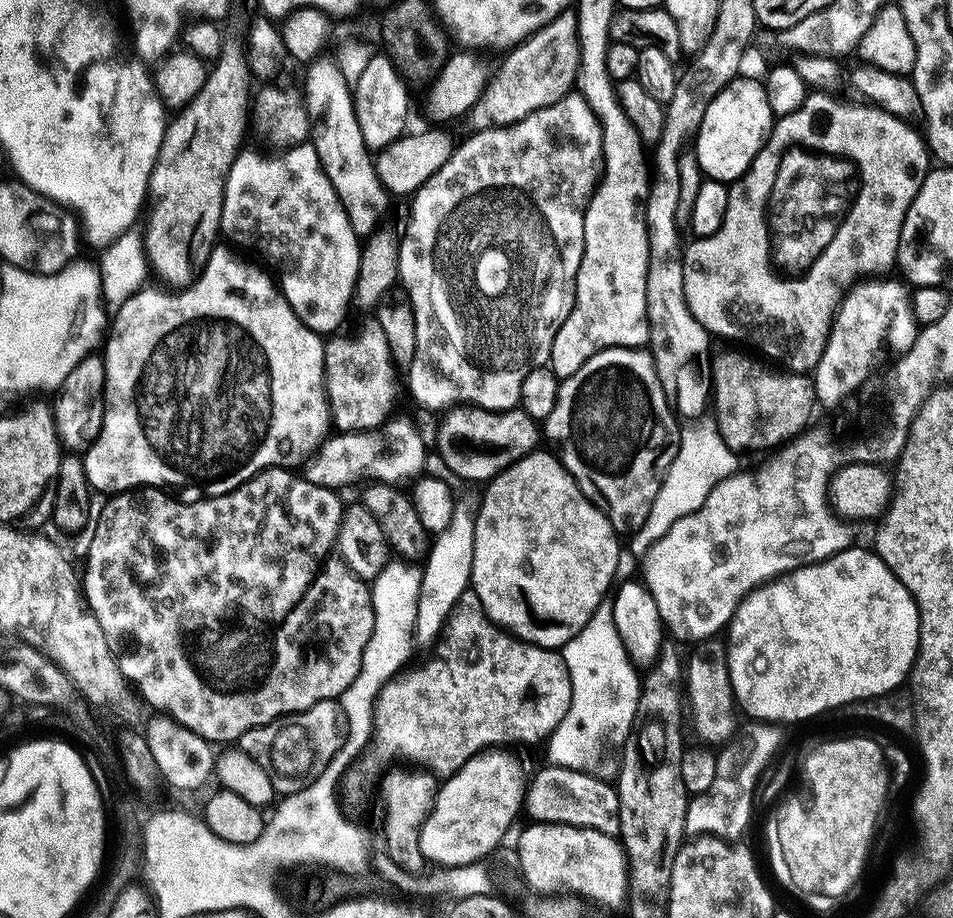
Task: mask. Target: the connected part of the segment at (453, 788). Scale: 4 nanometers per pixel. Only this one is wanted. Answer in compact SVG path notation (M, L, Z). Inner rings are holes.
M485 750L466 762L454 775L447 777L436 789L436 800L420 827L420 850L425 861L432 866L464 867L483 861L499 846L508 832L508 827L522 810L525 781L516 777L516 764L504 750Z

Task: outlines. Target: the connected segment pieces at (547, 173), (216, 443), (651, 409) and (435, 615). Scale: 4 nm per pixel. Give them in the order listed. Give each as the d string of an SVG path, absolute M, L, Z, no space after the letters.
M569 94L550 106L542 106L542 110L534 110L534 114L505 128L472 132L469 137L469 140L462 141L460 145L457 143L451 149L449 160L411 197L412 213L408 216L404 236L399 237L400 257L396 270L399 283L404 283L416 327L416 353L414 362L406 369L406 376L413 398L424 408L448 410L460 405L482 408L486 412L508 412L519 405L526 376L535 368L548 364L554 334L558 334L562 322L566 322L566 318L570 318L570 310L574 310L576 275L584 249L584 211L588 208L588 199L596 190L604 147L600 124L579 94Z
M213 247L211 256L205 259L204 267L200 269L196 279L179 291L145 286L122 307L115 309L116 321L113 324L111 321L110 331L102 348L106 366L104 421L98 438L83 453L89 489L96 491L97 488L103 494L117 494L146 488L181 488L188 492L189 501L207 500L210 496L233 492L266 468L295 466L296 463L299 465L305 458L312 456L329 435L330 413L324 390L325 341L321 333L312 332L300 321L290 302L286 302L286 298L280 293L277 281L263 267L255 268L254 265L231 256L227 252L229 249L224 248Z
M607 348L591 356L584 363L583 371L592 373L581 384L580 372L560 381L558 402L554 402L554 410L543 420L542 432L560 447L559 459L564 469L576 479L585 498L606 514L617 534L631 534L646 522L650 506L654 506L654 498L658 498L664 475L678 454L682 424L658 378L651 351Z
M458 506L454 510L454 518L450 518L450 526L446 530L435 533L430 547L427 549L428 561L422 564L420 573L420 593L418 594L418 614L416 615L416 631L414 640L417 645L431 645L444 631L444 624L448 621L448 615L452 608L462 598L464 592L469 591L472 582L472 563L474 562L474 526L476 525L473 513L467 512L464 506Z

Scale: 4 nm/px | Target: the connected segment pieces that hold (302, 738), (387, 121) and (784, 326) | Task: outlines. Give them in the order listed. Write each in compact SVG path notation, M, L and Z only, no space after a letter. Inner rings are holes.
M323 700L301 712L291 712L288 716L279 716L277 720L271 720L254 730L246 730L246 734L239 738L238 747L254 762L258 762L258 766L274 766L266 770L266 778L270 778L274 790L285 797L304 788L302 774L298 772L298 752L308 750L308 742L316 742L314 730L322 730L322 738L328 738L328 744L322 746L328 748L332 760L342 743L342 713L336 700Z
M372 54L362 76L354 85L354 101L358 128L369 150L381 150L405 135L408 127L408 88L395 62L387 54Z
M812 90L812 91L809 91L809 92L808 92L808 93L807 93L807 95L805 95L805 98L804 98L804 103L803 103L803 104L801 104L801 105L800 105L800 107L798 107L798 108L795 108L795 110L794 110L794 111L793 111L793 112L791 112L791 113L790 113L790 114L786 114L786 115L785 115L785 116L782 116L782 117L779 117L779 119L777 119L777 120L776 120L776 121L775 121L775 123L773 123L773 126L772 126L772 131L771 131L771 132L769 132L769 134L768 134L768 139L767 139L767 140L765 140L765 141L764 141L764 144L763 144L763 145L762 145L762 147L761 147L761 148L760 148L760 149L759 149L759 150L758 150L758 154L757 154L757 155L756 155L756 157L754 157L754 159L753 159L753 160L752 160L752 165L750 165L750 167L748 167L748 168L747 168L747 170L745 170L745 172L744 172L744 173L743 173L743 174L742 174L742 175L741 175L741 176L740 176L740 177L738 177L738 179L737 179L737 180L734 180L734 181L731 181L731 184L730 184L730 187L729 187L729 189L728 189L728 201L727 201L727 202L726 202L726 214L725 214L725 215L724 215L724 217L723 217L723 218L722 218L722 226L721 226L721 227L720 227L720 228L719 228L719 229L718 229L718 231L716 231L716 232L715 232L715 233L714 233L714 234L710 234L710 235L709 235L709 236L702 236L702 237L699 237L699 238L696 238L696 239L693 239L693 240L692 240L692 241L691 241L691 242L692 242L692 243L693 243L693 244L692 244L692 245L690 245L690 246L689 246L689 248L688 248L688 245L687 245L687 247L685 247L685 248L684 248L684 249L683 249L683 253L684 253L684 285L685 285L685 286L686 286L686 302L687 302L687 303L688 303L688 309L689 309L689 310L690 310L690 314L694 314L694 318L698 318L698 322L702 322L702 326L703 326L703 327L704 327L704 329L706 329L706 331L707 331L707 332L708 332L708 333L710 333L710 334L711 334L711 335L712 335L712 336L713 336L713 337L716 337L716 336L725 336L725 338L726 338L726 339L728 339L728 340L745 340L745 342L746 342L746 343L748 343L748 344L749 344L749 346L748 346L748 345L747 345L747 347L748 347L748 348L749 348L749 349L752 349L752 348L757 348L757 350L756 350L756 349L752 349L752 350L755 350L755 351L756 351L756 352L757 352L757 353L759 353L759 355L760 355L760 356L761 356L761 357L764 357L764 356L769 356L769 358L768 358L768 357L764 357L764 358L767 358L767 359L768 359L768 360L769 360L769 361L772 361L772 360L777 360L777 362L778 362L778 363L780 363L780 364L777 364L777 365L779 365L779 367L780 367L780 368L781 368L781 369L784 369L784 370L787 370L787 371L789 371L789 372L798 372L798 373L801 373L801 374L808 374L808 373L811 373L811 372L812 372L812 371L813 371L813 370L814 370L814 369L816 369L816 367L817 367L817 366L818 366L818 362L819 362L819 361L820 361L820 359L821 359L821 358L822 358L822 350L826 350L826 342L827 342L827 341L828 341L828 335L829 335L829 334L830 334L830 330L831 330L831 329L832 329L832 318L833 318L833 316L834 316L834 315L835 315L835 312L836 312L836 309L837 309L837 308L838 308L838 307L839 307L839 305L840 305L840 302L841 302L841 299L842 299L842 293L843 293L843 292L844 292L844 291L845 291L845 289L847 289L847 288L848 288L848 287L849 287L849 285L851 285L851 284L852 284L852 283L853 283L853 282L854 282L854 281L857 281L857 280L858 280L858 279L859 279L859 278L866 278L866 277L869 277L869 276L870 276L870 275L871 275L871 274L884 274L884 273L887 273L887 272L884 272L884 271L886 271L886 270L887 270L887 268L888 268L888 267L890 267L890 266L891 266L891 267L893 267L893 265L895 265L895 264L896 264L896 251L897 251L897 250L898 250L898 238L899 238L899 237L900 237L900 235L901 235L901 234L902 234L902 222L903 222L903 221L904 221L904 219L905 219L905 218L906 218L906 210L910 210L910 202L914 202L914 198L915 198L915 197L916 197L916 195L917 195L917 194L918 194L918 190L919 190L919 189L920 189L920 187L921 187L921 186L922 186L922 182L923 182L923 181L924 181L924 179L926 179L926 177L928 177L928 173L929 173L929 171L930 171L930 163L929 163L929 164L928 164L928 160L929 160L929 161L930 161L930 153L929 153L929 150L928 150L928 146L927 146L927 143L926 143L926 140L925 140L925 137L924 137L924 136L923 136L923 135L921 135L921 133L920 133L920 132L919 132L919 131L917 131L917 129L916 129L916 132L917 132L917 133L916 133L916 132L915 132L915 130L914 130L914 129L912 129L912 128L911 128L911 126L910 126L910 125L908 125L908 124L911 124L911 123L909 123L909 121L908 121L908 120L907 120L907 119L904 119L904 118L901 118L901 117L898 117L898 116L895 116L895 115L894 115L894 114L890 114L890 113L889 113L889 112L888 112L888 111L887 111L887 110L885 110L885 109L884 109L884 108L878 108L878 107L875 107L875 106L873 106L873 105L872 105L872 104L871 104L871 103L868 103L868 102L859 102L859 103L860 103L860 104L847 104L847 102L846 102L846 101L844 101L844 100L835 100L835 98L834 98L834 97L832 97L832 96L827 96L827 94L826 94L826 93L827 93L827 91L824 91L824 90ZM820 194L840 194L840 196L842 196L842 198L844 198L844 196L846 196L846 204L854 204L854 206L852 206L852 214L848 214L848 230L852 230L852 240L842 240L842 242L836 242L836 244L834 244L834 246L836 246L836 248L828 248L828 250L826 250L826 252L824 252L824 254L822 254L822 256L820 256L820 258L818 258L818 262L816 262L816 264L814 264L814 266L812 266L812 268L810 268L810 272L808 272L808 274L802 274L802 276L800 276L800 278L794 278L794 276L792 276L792 278L788 278L788 280L782 280L782 278L780 278L780 274L778 274L778 268L776 268L776 264L774 264L774 262L776 262L776 256L774 256L774 254L776 254L776 250L774 250L774 246L784 246L784 250L786 250L786 244L782 244L782 242L786 242L786 240L784 240L784 238L786 238L786 234L784 234L784 232L786 232L786 226L798 226L798 224L800 224L800 220L798 220L798 218L802 218L802 216L800 216L800 214L806 214L806 216L804 216L804 218L808 218L808 214L810 214L810 216L812 216L812 214L818 214L818 212L820 212Z

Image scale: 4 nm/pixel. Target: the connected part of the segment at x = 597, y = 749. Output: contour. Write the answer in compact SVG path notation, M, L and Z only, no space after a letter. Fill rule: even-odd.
M605 600L598 604L597 610L591 615L590 621L561 649L561 656L571 682L571 704L562 720L549 736L547 760L553 767L578 770L579 772L595 773L608 746L616 747L624 743L632 730L633 720L637 714L638 698L640 697L640 674L637 667L626 654L621 639L618 638L617 627L613 624L613 604Z

